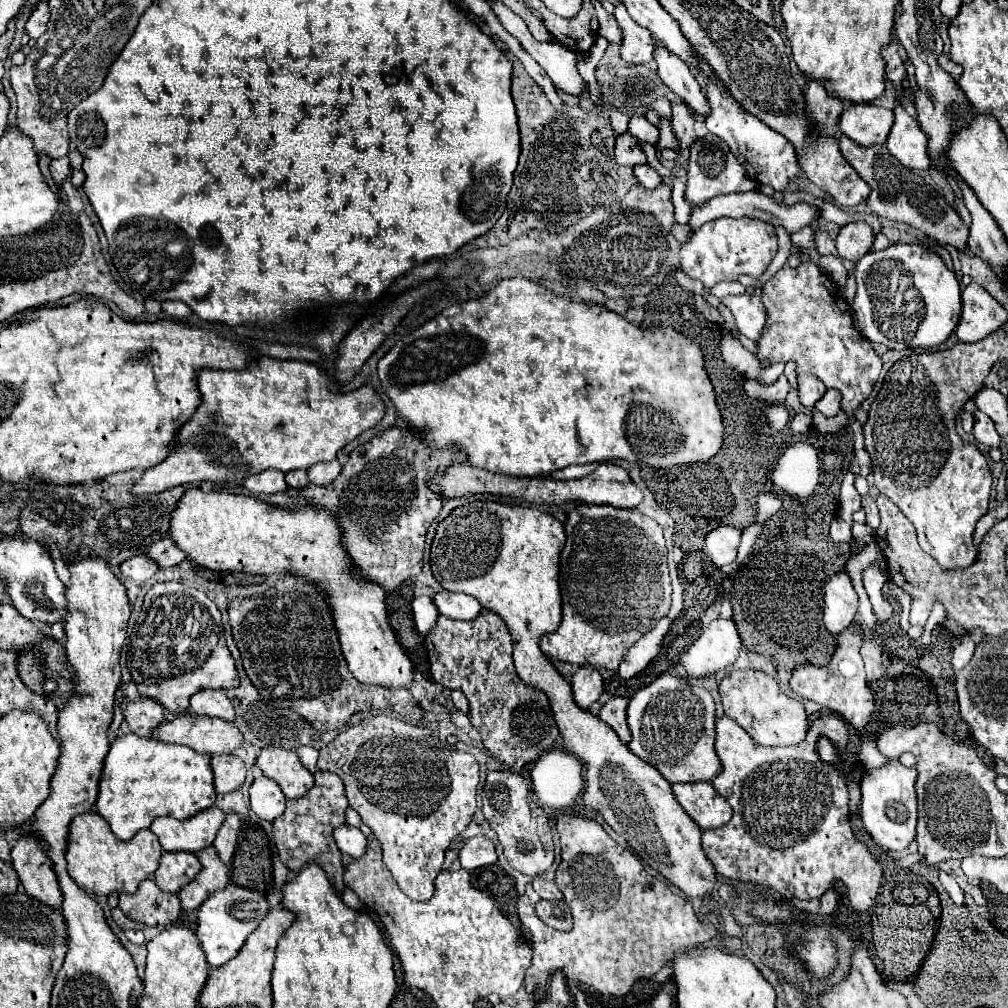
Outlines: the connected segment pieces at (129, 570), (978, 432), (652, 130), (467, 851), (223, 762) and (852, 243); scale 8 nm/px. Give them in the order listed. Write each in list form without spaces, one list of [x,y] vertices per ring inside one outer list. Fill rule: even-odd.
[[[134,556],[134,558],[126,560],[126,562],[122,562],[120,570],[122,570],[122,574],[130,576],[138,586],[144,586],[158,572],[158,564],[152,558]]]
[[[980,410],[974,412],[974,438],[984,446],[1000,446],[1000,436],[994,428],[994,422]]]
[[[632,116],[628,130],[640,140],[640,142],[648,142],[652,146],[658,144],[658,128],[652,126],[644,116]]]
[[[486,836],[470,838],[460,850],[460,866],[464,870],[490,866],[490,864],[496,864],[496,860],[498,858],[496,858],[496,852],[494,852],[494,842],[488,840]]]
[[[212,756],[212,770],[214,770],[214,788],[218,794],[226,794],[238,790],[244,784],[246,768],[238,756]]]
[[[852,222],[842,226],[836,238],[836,248],[840,258],[852,260],[852,262],[858,262],[858,258],[870,252],[872,244],[874,244],[874,232],[866,222]]]

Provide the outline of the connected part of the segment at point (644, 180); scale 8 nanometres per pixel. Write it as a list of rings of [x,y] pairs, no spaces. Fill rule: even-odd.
[[[640,164],[640,166],[636,166],[636,168],[634,168],[634,174],[636,174],[638,182],[640,182],[644,188],[648,188],[648,190],[656,188],[656,186],[662,182],[660,174],[658,174],[650,164]]]

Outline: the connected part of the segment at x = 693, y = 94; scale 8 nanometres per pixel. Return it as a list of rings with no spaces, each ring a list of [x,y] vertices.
[[[664,46],[656,48],[654,60],[658,64],[658,76],[662,78],[662,82],[676,96],[680,96],[684,100],[684,104],[694,114],[706,118],[706,114],[710,114],[708,100],[706,100],[706,96],[704,96],[698,80],[694,78],[694,74],[686,66],[686,62],[682,62],[676,54],[670,54],[670,50],[666,50]]]

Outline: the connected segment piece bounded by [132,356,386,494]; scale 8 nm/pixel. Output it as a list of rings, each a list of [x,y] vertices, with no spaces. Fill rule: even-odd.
[[[262,356],[248,364],[248,370],[200,370],[198,386],[202,392],[202,406],[180,428],[176,450],[160,464],[148,468],[134,484],[134,494],[156,494],[182,484],[194,482],[240,482],[250,474],[268,468],[290,472],[296,468],[310,468],[316,462],[334,460],[336,454],[362,432],[374,428],[384,416],[384,402],[372,386],[362,386],[354,392],[342,394],[332,388],[330,376],[312,362],[274,360]]]

